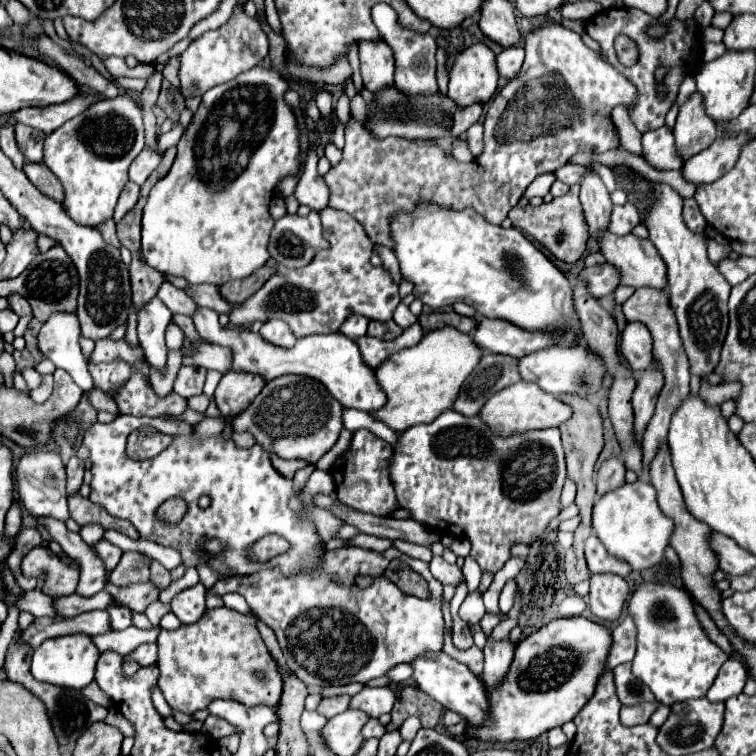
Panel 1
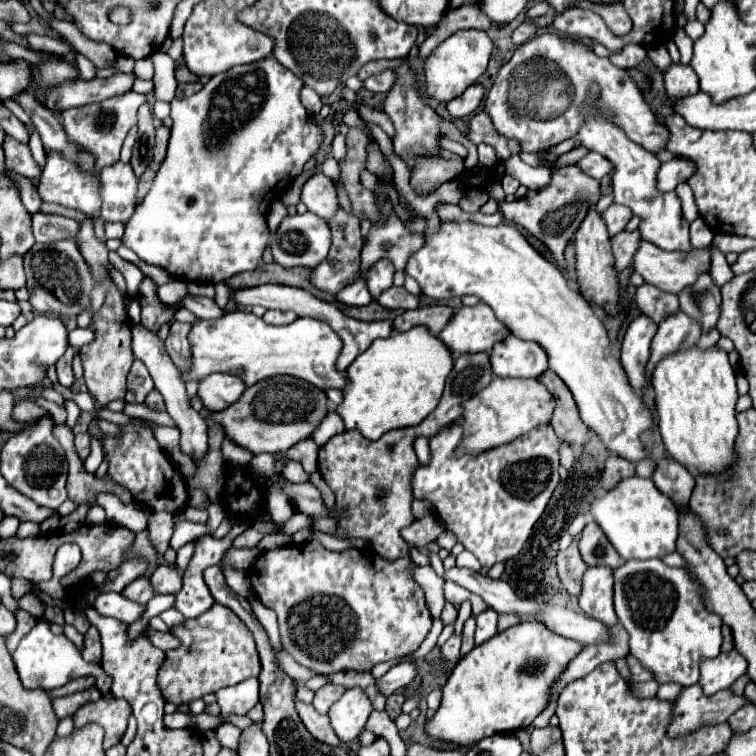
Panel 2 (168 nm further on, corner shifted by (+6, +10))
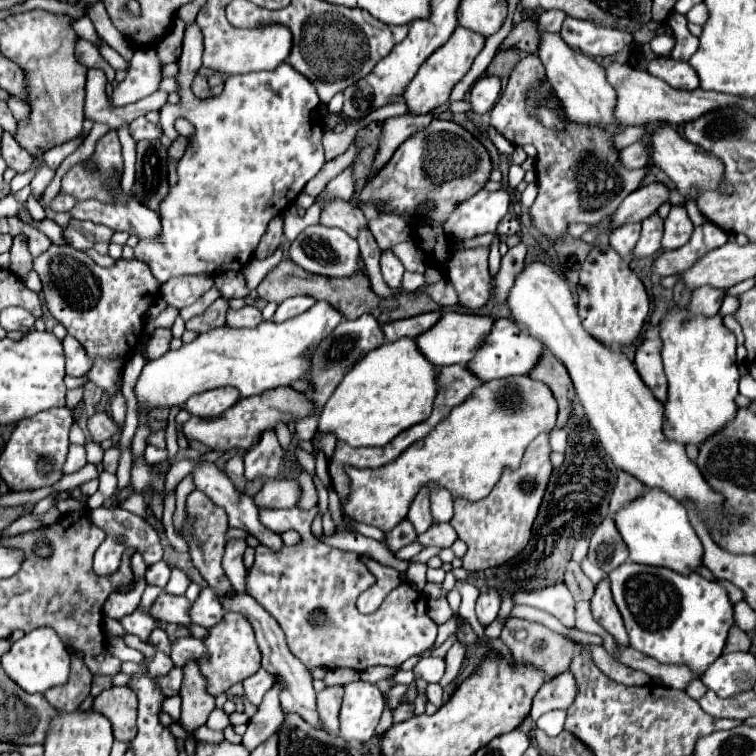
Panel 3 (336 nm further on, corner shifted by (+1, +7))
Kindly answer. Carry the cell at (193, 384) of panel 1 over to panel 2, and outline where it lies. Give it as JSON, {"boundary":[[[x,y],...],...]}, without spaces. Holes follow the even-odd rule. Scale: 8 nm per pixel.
{"boundary":[[[171,322],[171,330],[169,330],[169,338],[165,342],[165,350],[167,350],[169,358],[175,362],[175,366],[183,366],[183,362],[187,362],[187,354],[191,350],[191,344],[187,342],[187,334],[191,328],[193,328],[193,324]]]}

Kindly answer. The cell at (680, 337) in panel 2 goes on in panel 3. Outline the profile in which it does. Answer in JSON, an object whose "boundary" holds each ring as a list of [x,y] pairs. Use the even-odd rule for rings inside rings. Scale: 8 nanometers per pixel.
{"boundary":[[[712,287],[696,289],[690,297],[688,307],[686,307],[688,317],[694,317],[694,315],[712,317],[712,315],[716,315],[722,299],[724,299],[724,289],[712,289]]]}

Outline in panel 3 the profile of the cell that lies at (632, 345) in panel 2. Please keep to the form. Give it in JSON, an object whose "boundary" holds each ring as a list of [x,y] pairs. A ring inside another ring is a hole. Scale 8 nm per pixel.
{"boundary":[[[660,337],[654,339],[644,339],[640,347],[636,349],[634,365],[642,381],[650,387],[654,397],[658,401],[666,401],[666,381],[664,381],[664,371],[662,371],[662,361],[660,361]]]}

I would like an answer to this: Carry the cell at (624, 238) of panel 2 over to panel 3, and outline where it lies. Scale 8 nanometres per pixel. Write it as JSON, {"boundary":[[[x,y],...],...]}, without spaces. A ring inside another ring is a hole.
{"boundary":[[[654,213],[648,219],[642,221],[642,233],[640,233],[640,241],[636,243],[636,247],[632,249],[630,257],[632,259],[640,259],[640,257],[648,257],[654,255],[660,249],[660,239],[662,239],[662,219]]]}

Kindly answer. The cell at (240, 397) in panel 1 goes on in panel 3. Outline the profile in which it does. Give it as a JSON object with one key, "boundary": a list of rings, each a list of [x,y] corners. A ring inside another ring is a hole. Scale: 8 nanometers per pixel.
{"boundary":[[[224,387],[224,389],[210,389],[198,395],[192,395],[184,409],[190,411],[196,417],[220,417],[224,411],[228,411],[236,401],[240,399],[240,395],[236,393],[236,389],[232,387]]]}

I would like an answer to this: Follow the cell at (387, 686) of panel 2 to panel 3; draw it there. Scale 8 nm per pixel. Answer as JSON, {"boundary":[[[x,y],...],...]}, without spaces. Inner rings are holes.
{"boundary":[[[422,657],[412,671],[414,671],[416,679],[424,679],[426,683],[438,683],[440,677],[444,675],[444,669],[446,669],[444,659],[440,659],[440,657]]]}

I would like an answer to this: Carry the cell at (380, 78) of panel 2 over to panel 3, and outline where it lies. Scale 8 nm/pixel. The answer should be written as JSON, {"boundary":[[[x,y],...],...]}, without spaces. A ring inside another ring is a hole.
{"boundary":[[[456,27],[452,37],[440,49],[436,49],[436,53],[432,53],[432,57],[428,57],[424,61],[424,65],[418,69],[416,77],[408,83],[408,89],[404,91],[408,111],[412,115],[420,115],[420,113],[428,113],[428,111],[444,105],[450,99],[454,85],[470,71],[476,55],[484,49],[484,43],[486,43],[486,37],[480,37],[480,33],[472,33],[470,29]]]}

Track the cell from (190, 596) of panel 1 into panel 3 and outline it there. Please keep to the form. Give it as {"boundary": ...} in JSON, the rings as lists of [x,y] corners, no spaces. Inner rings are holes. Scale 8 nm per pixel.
{"boundary":[[[204,587],[198,595],[198,599],[192,603],[192,609],[188,611],[192,617],[192,623],[202,625],[202,627],[214,627],[222,617],[224,617],[224,609],[220,605],[220,599],[216,597],[216,593],[210,587]]]}

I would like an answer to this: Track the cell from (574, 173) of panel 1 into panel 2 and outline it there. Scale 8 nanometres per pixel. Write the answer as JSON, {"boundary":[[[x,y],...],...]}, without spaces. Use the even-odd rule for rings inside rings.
{"boundary":[[[589,152],[589,154],[587,154],[583,160],[579,160],[577,164],[579,164],[579,168],[581,168],[585,174],[589,174],[589,176],[593,176],[593,178],[603,178],[605,174],[611,174],[611,170],[613,170],[613,162],[607,160],[605,156],[597,154],[597,152]]]}

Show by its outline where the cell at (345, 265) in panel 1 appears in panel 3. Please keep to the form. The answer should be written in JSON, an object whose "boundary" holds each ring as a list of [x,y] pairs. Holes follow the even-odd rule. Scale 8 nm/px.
{"boundary":[[[384,251],[380,265],[382,265],[382,277],[388,283],[388,287],[400,287],[402,273],[404,273],[404,267],[402,267],[400,259],[396,259],[394,253]]]}

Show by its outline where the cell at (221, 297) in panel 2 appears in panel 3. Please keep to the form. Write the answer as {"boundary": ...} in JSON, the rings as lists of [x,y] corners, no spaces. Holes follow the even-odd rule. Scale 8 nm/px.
{"boundary":[[[282,247],[272,255],[272,257],[266,257],[266,259],[252,259],[244,269],[242,269],[242,275],[246,279],[246,287],[250,291],[254,291],[258,287],[258,283],[264,279],[266,273],[270,273],[278,263],[282,261]]]}

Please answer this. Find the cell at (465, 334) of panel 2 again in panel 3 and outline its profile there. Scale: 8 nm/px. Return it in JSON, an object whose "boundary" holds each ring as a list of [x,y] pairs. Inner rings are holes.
{"boundary":[[[444,311],[440,321],[432,329],[428,329],[420,337],[416,337],[416,345],[424,353],[424,357],[430,363],[434,363],[436,367],[454,365],[454,363],[466,365],[476,355],[476,349],[480,349],[480,345],[484,343],[484,337],[488,337],[488,333],[492,331],[494,321],[496,319],[490,315],[470,315],[470,313]]]}

